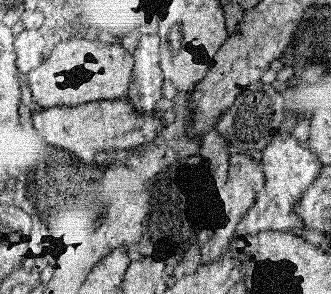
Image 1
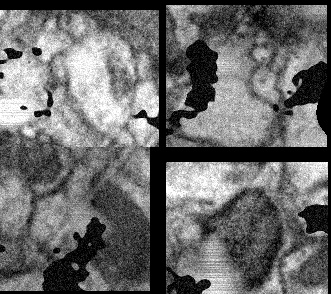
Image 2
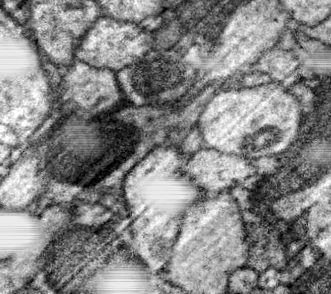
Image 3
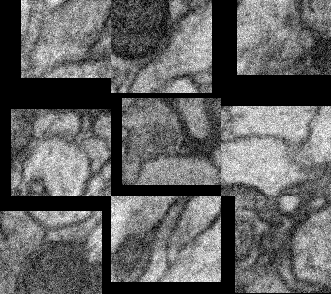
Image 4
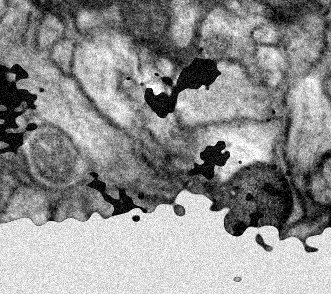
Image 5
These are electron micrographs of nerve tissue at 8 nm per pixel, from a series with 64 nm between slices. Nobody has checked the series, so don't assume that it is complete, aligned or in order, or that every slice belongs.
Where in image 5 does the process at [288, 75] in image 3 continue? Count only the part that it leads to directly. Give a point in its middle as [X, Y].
[46, 38]

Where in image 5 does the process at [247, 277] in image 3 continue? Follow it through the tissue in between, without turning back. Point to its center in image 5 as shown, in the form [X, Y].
[274, 59]

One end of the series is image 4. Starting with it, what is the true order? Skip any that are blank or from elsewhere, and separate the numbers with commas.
4, 5, 1, 2, 3

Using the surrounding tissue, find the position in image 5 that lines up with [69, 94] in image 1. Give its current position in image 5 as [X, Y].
[235, 114]

